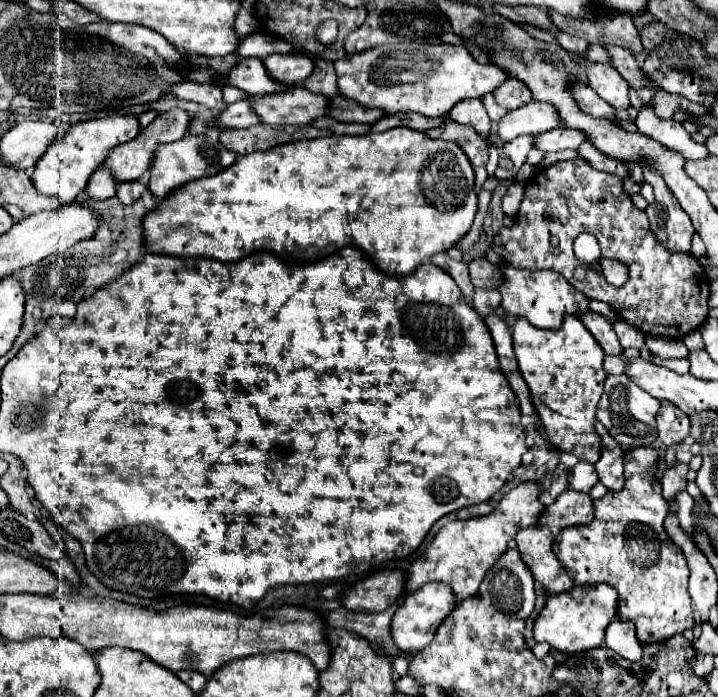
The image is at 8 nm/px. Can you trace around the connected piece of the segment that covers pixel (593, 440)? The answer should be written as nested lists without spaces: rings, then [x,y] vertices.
[[[524,316],[512,326],[514,354],[522,378],[528,384],[536,414],[540,416],[546,438],[560,450],[572,452],[578,460],[596,464],[600,458],[600,436],[594,430],[596,404],[604,388],[604,350],[576,316],[564,316],[556,332],[532,328]]]

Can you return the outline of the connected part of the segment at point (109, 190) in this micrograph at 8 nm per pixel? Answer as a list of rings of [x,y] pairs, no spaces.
[[[98,168],[90,182],[88,182],[88,188],[86,188],[86,194],[90,198],[96,198],[96,200],[106,200],[106,198],[112,198],[114,196],[114,188],[116,188],[116,182],[112,180],[112,174],[110,170],[106,168]]]

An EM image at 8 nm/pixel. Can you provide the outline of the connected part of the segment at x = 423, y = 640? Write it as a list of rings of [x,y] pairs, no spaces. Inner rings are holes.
[[[424,584],[424,588],[412,592],[412,596],[406,596],[402,606],[396,610],[392,624],[390,624],[390,634],[394,638],[394,644],[406,652],[406,654],[416,654],[424,650],[432,638],[444,616],[456,606],[456,598],[452,598],[452,592],[444,588],[444,584]]]

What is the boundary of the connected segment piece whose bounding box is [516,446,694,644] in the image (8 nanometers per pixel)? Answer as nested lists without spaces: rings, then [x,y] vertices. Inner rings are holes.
[[[648,446],[648,448],[628,450],[624,454],[624,468],[626,468],[624,470],[626,472],[624,488],[620,492],[608,492],[604,498],[594,500],[594,520],[592,520],[592,498],[588,494],[584,494],[584,492],[566,488],[556,498],[556,502],[542,512],[544,524],[550,524],[552,530],[558,530],[558,528],[562,528],[566,524],[570,526],[570,528],[564,528],[562,532],[558,532],[558,536],[554,538],[554,552],[556,554],[550,548],[550,540],[548,540],[548,546],[542,544],[542,542],[546,542],[546,536],[532,536],[532,534],[550,534],[548,526],[544,530],[536,530],[536,524],[534,524],[534,526],[524,528],[524,530],[520,530],[516,534],[516,542],[518,542],[518,550],[522,554],[522,560],[532,570],[534,578],[550,594],[566,592],[574,584],[582,586],[582,584],[606,582],[610,586],[616,586],[616,590],[620,594],[620,598],[618,598],[620,600],[618,602],[618,618],[620,620],[628,620],[630,618],[634,622],[636,636],[638,636],[638,640],[642,644],[656,642],[656,640],[666,640],[668,636],[682,634],[684,630],[694,626],[694,614],[692,614],[692,604],[690,604],[690,594],[688,594],[690,570],[688,570],[684,552],[680,552],[680,548],[676,548],[676,544],[672,544],[670,536],[664,532],[664,526],[662,526],[664,518],[668,514],[668,502],[662,498],[660,480],[656,478],[656,464],[658,464],[658,452],[654,448]]]

